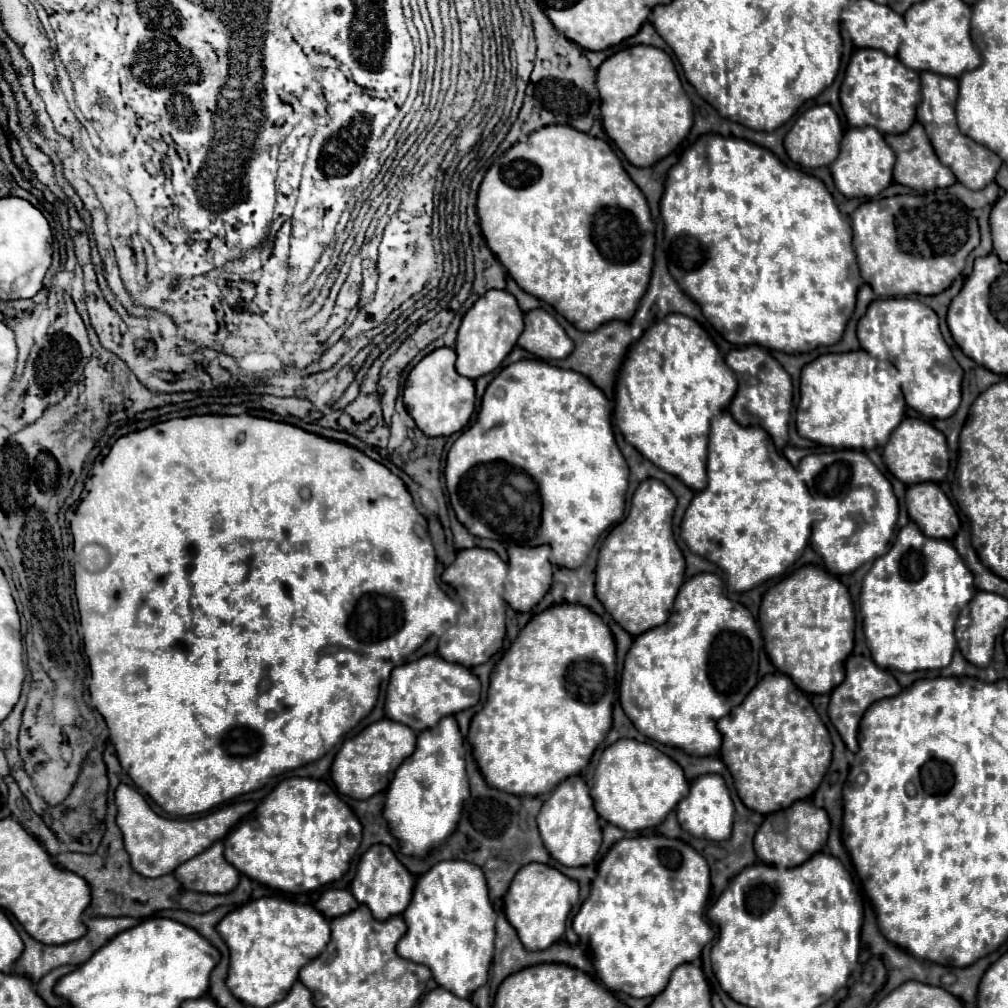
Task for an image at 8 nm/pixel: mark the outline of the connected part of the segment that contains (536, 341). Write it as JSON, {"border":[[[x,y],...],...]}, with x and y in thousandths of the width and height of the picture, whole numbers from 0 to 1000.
{"border":[[[539,306],[521,312],[521,327],[515,333],[515,343],[537,357],[557,357],[568,347],[566,335]]]}

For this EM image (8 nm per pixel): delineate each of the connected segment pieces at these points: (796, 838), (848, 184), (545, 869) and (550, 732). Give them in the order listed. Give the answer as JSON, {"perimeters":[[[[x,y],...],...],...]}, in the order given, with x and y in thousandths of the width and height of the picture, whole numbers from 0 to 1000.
{"perimeters":[[[[801,794],[785,798],[781,804],[763,808],[749,827],[749,845],[755,855],[773,861],[787,861],[797,857],[805,847],[816,843],[822,827],[822,810],[816,802],[807,800]]],[[[854,125],[854,127],[842,127],[838,131],[834,139],[832,157],[824,163],[824,173],[830,188],[840,196],[870,194],[884,183],[886,163],[888,163],[888,151],[884,149],[884,145],[880,145],[876,133],[866,125]]],[[[527,855],[511,867],[501,887],[501,909],[513,923],[513,929],[523,942],[541,942],[559,931],[563,909],[572,895],[574,877],[570,873],[557,867],[553,861],[537,855]]],[[[563,597],[531,609],[493,657],[483,696],[467,714],[463,732],[481,776],[505,788],[535,790],[547,786],[559,772],[574,768],[606,722],[610,688],[610,635],[596,611],[582,601]]]]}

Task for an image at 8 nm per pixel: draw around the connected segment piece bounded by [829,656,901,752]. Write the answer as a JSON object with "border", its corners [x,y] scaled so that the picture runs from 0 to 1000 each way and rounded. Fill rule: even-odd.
{"border":[[[842,651],[840,653],[840,661],[838,661],[838,675],[824,687],[824,696],[822,696],[822,712],[826,716],[826,720],[830,722],[830,726],[834,728],[838,740],[844,746],[852,744],[850,738],[850,720],[852,714],[856,710],[856,706],[870,694],[874,692],[882,692],[894,687],[892,677],[888,675],[888,671],[872,661],[868,661],[868,657],[860,651]]]}

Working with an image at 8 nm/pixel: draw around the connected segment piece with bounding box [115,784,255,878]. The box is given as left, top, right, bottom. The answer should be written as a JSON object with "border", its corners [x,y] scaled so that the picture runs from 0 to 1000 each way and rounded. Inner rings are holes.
{"border":[[[126,778],[116,780],[114,800],[116,800],[116,819],[122,825],[122,835],[130,851],[130,861],[144,871],[158,871],[170,867],[176,859],[180,859],[193,847],[201,845],[211,835],[221,833],[225,825],[233,821],[237,813],[253,802],[251,796],[233,796],[197,812],[172,813],[154,808],[150,800],[144,796],[144,792],[140,792],[140,788]]]}

